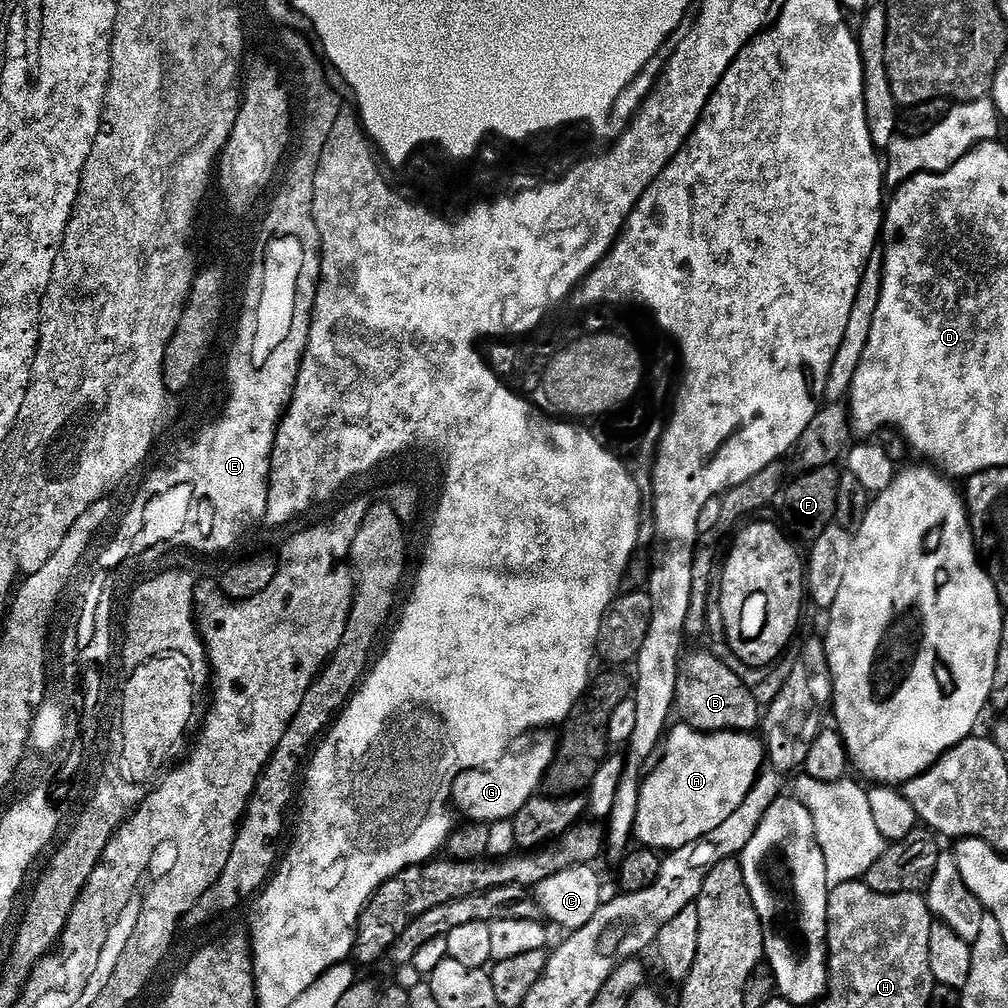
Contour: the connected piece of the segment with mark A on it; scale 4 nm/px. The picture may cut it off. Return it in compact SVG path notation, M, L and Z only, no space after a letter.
M683 722L677 725L663 741L656 769L649 771L640 785L634 836L643 847L653 850L675 850L710 834L710 830L718 830L746 802L746 794L750 794L766 762L761 737L752 732L699 732Z

